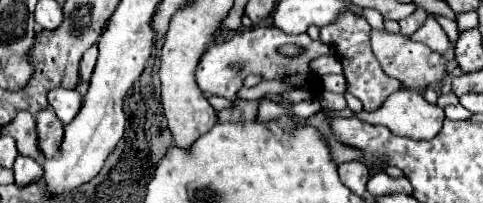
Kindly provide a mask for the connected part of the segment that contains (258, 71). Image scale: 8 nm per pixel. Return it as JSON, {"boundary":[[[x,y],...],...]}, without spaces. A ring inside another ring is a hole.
{"boundary":[[[254,25],[250,29],[240,29],[236,35],[224,43],[216,43],[208,49],[208,53],[202,55],[198,69],[196,69],[196,81],[206,97],[218,95],[226,97],[230,101],[238,101],[238,91],[244,85],[244,79],[248,75],[260,75],[262,79],[280,79],[292,87],[316,91],[316,75],[310,71],[310,61],[322,55],[334,55],[334,49],[330,45],[324,45],[324,41],[312,41],[308,33],[302,35],[286,35],[276,27],[270,25]],[[284,43],[296,43],[304,45],[304,53],[300,57],[288,59],[278,53],[278,47]]]}

